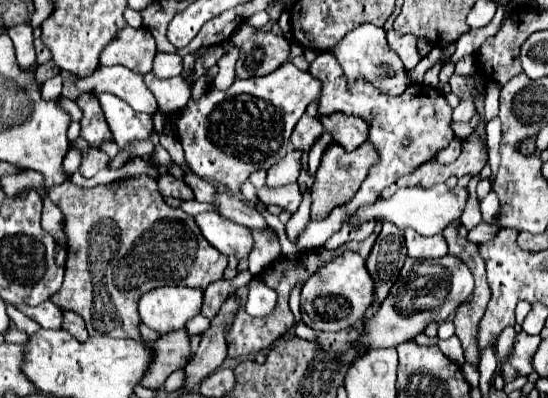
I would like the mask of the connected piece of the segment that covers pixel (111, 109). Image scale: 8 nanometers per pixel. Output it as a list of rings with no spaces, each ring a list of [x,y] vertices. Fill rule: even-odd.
[[[100,93],[96,95],[102,113],[106,117],[106,123],[110,125],[112,137],[118,143],[118,147],[124,147],[132,143],[134,139],[144,141],[152,133],[152,117],[146,113],[134,113],[130,105],[114,97],[112,93]]]

